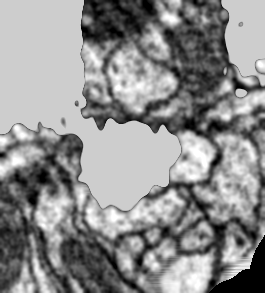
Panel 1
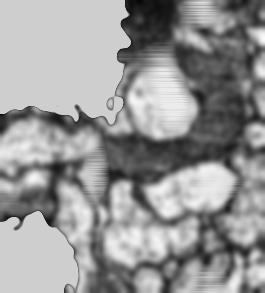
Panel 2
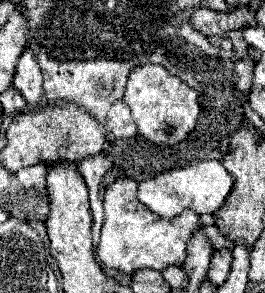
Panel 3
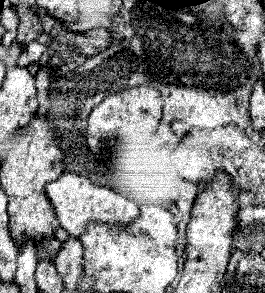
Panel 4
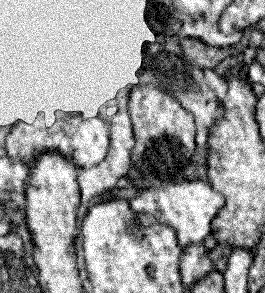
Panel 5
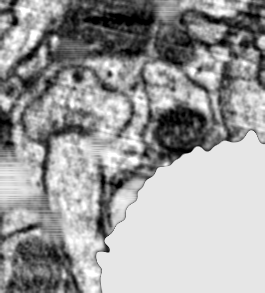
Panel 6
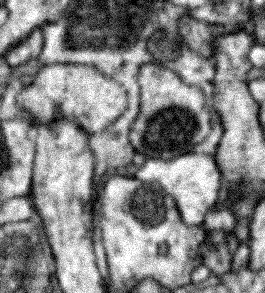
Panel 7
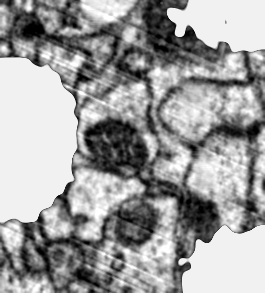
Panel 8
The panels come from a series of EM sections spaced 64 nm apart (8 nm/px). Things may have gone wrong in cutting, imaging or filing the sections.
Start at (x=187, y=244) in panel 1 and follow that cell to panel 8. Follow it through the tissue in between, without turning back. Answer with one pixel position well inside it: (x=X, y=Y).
(x=65, y=259)

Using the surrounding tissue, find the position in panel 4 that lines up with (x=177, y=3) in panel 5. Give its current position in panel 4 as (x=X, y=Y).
(x=126, y=0)

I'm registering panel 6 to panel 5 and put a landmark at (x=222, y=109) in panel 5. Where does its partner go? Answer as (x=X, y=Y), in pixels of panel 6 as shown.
(x=233, y=78)

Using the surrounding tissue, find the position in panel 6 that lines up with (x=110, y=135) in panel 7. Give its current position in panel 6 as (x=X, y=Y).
(x=121, y=136)

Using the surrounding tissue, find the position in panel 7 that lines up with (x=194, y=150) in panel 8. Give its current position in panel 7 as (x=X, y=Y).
(x=93, y=131)

